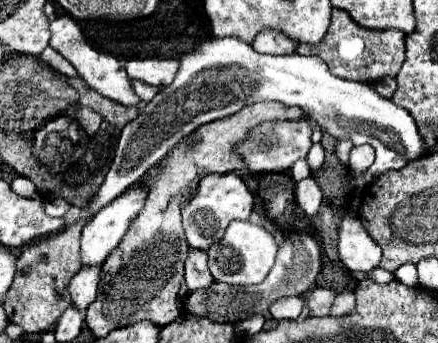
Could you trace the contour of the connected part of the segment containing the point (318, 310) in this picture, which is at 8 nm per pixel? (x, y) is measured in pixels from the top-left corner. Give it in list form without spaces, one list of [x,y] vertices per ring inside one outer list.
[[[313,288],[307,294],[307,306],[309,306],[309,316],[327,316],[331,310],[333,298],[337,292],[327,290],[327,288]]]

